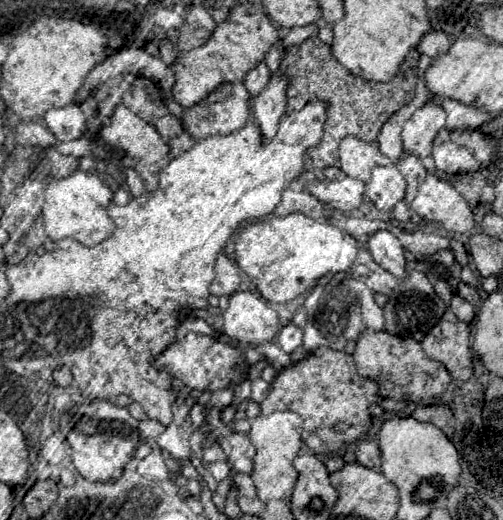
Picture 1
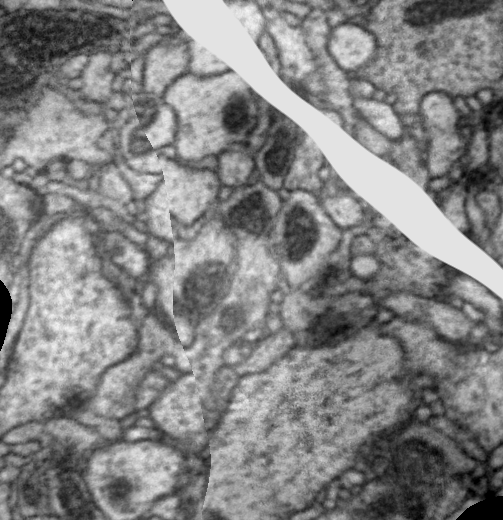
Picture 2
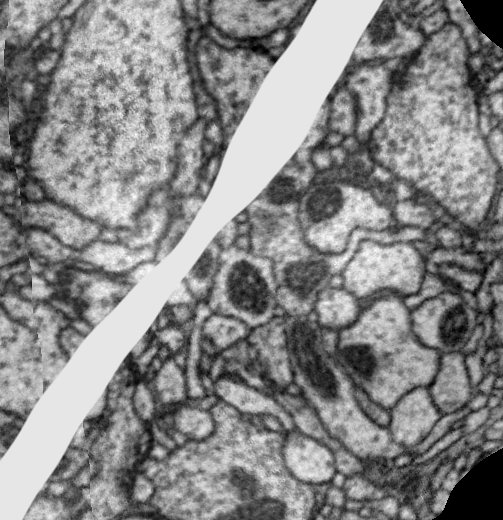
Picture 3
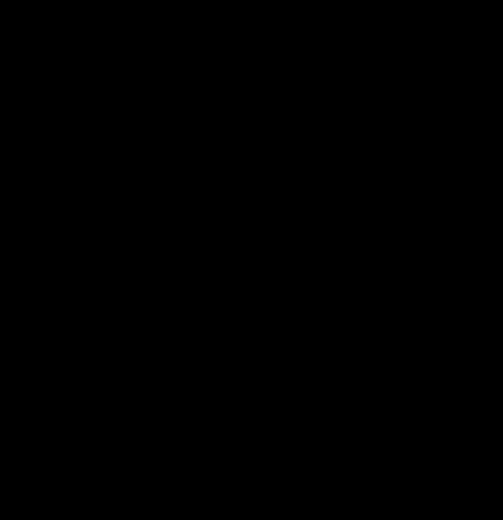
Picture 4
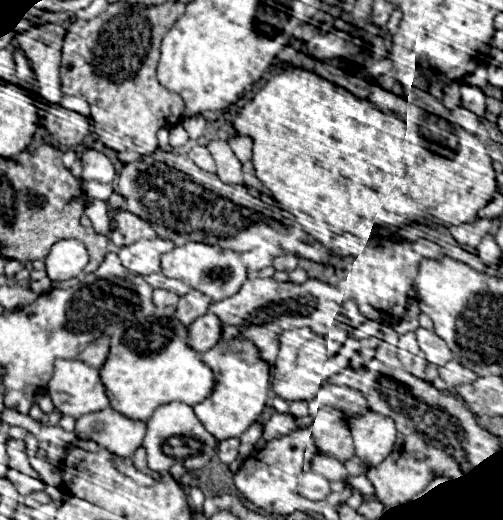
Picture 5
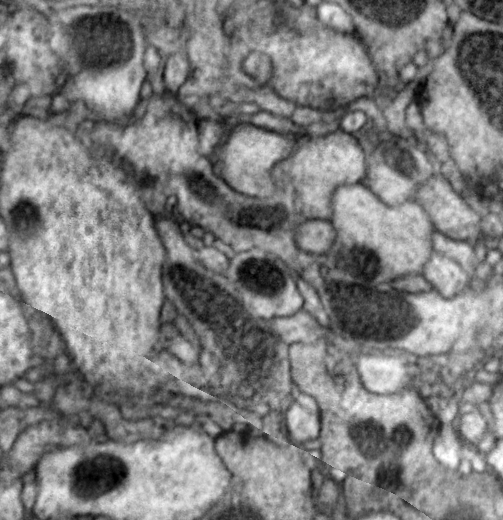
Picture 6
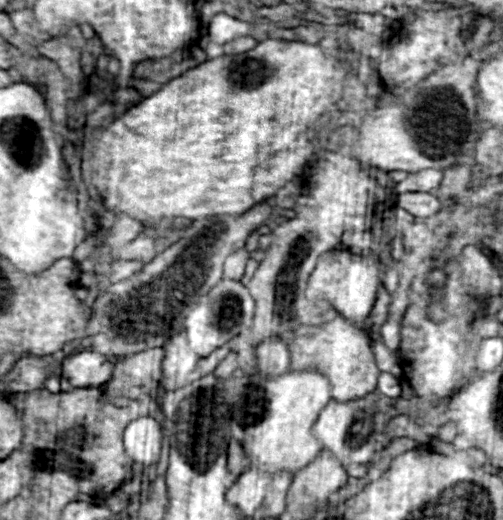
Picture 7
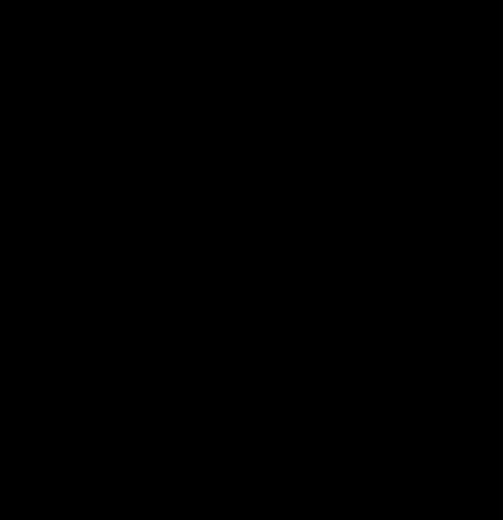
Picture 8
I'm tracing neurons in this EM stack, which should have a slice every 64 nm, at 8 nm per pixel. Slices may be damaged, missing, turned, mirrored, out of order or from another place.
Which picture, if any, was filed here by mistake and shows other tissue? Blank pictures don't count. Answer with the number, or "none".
1

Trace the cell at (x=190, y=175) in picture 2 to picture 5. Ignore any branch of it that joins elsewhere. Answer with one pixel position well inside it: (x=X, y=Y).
(x=241, y=376)

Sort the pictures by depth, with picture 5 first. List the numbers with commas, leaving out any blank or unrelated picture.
5, 7, 6, 3, 2

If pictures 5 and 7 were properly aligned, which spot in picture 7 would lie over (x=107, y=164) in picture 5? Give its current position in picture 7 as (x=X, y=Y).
(x=79, y=356)

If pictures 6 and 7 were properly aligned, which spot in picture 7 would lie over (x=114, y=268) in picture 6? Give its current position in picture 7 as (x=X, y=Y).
(x=217, y=164)

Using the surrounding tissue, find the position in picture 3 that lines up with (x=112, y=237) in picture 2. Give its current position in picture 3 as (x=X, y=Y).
(x=436, y=223)

